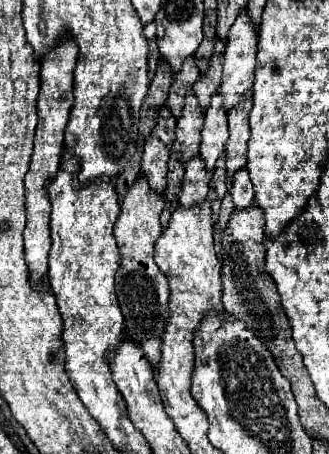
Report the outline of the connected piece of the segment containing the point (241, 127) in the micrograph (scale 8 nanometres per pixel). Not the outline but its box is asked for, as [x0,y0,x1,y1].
[226,97,252,183]

